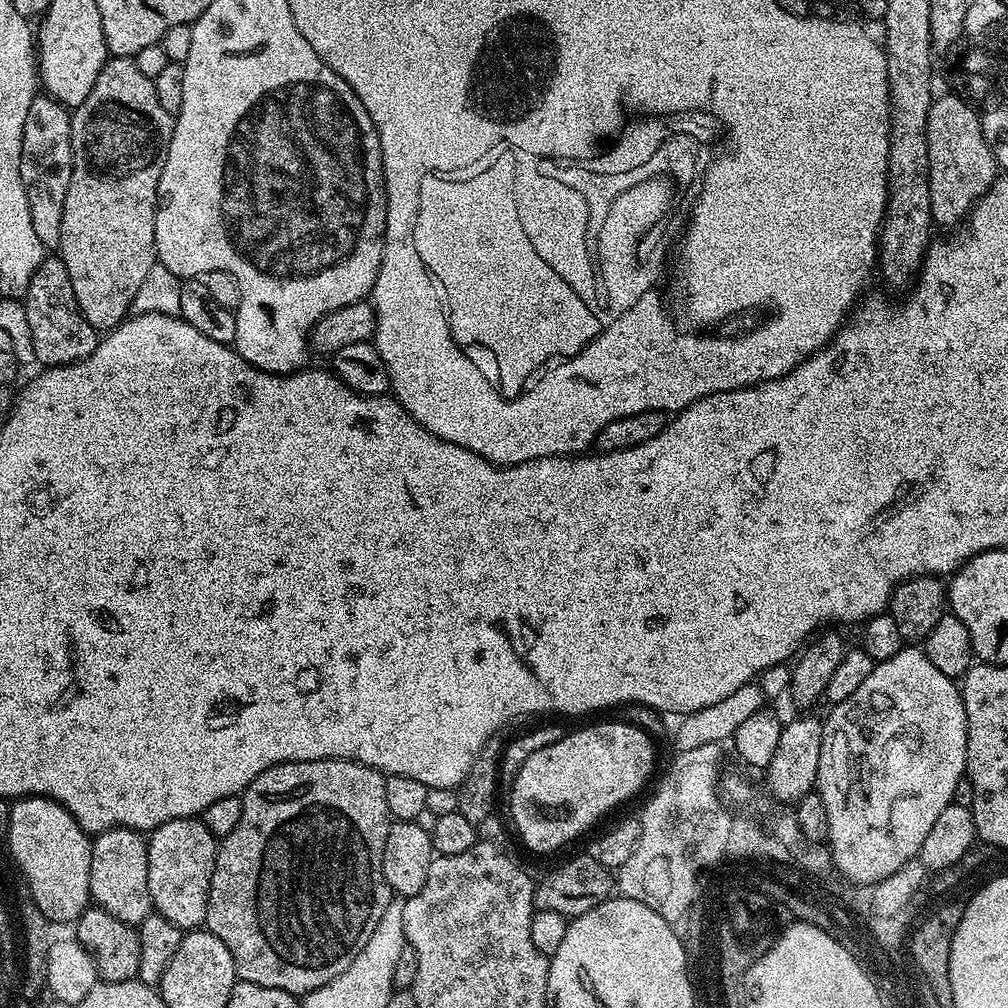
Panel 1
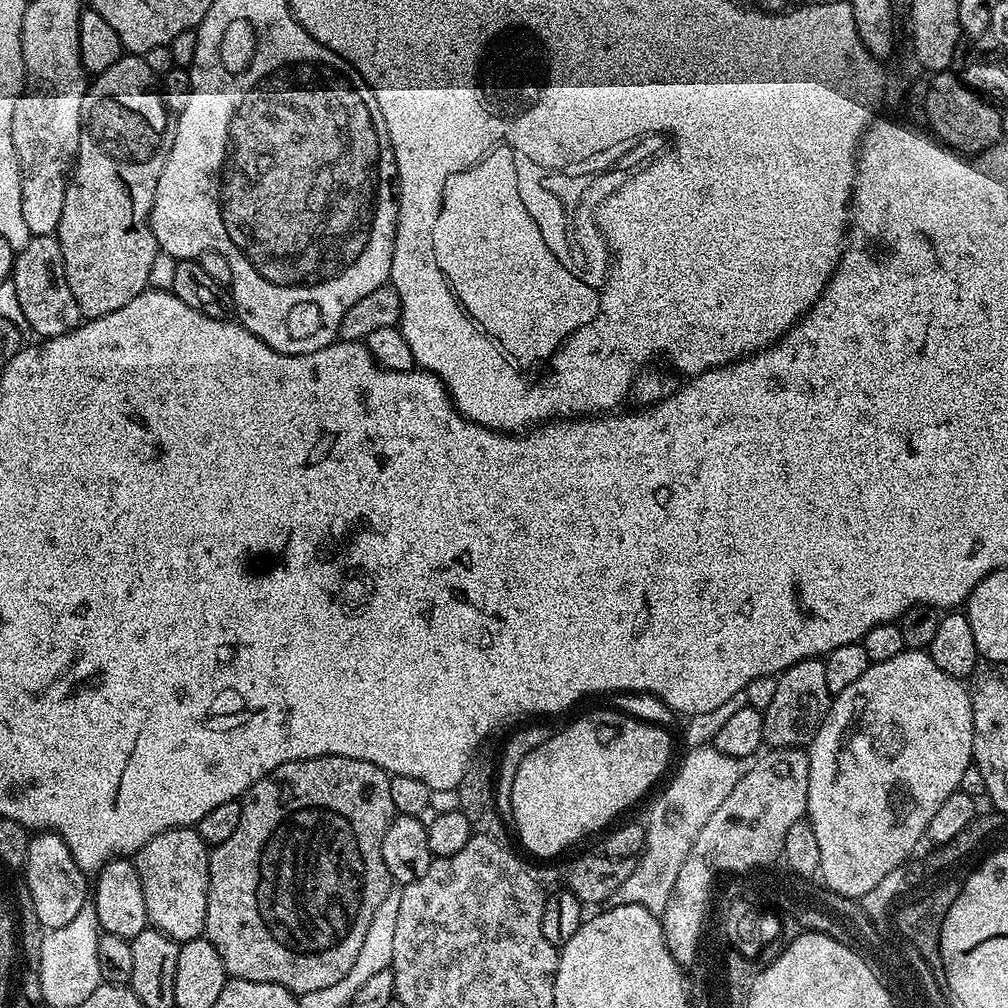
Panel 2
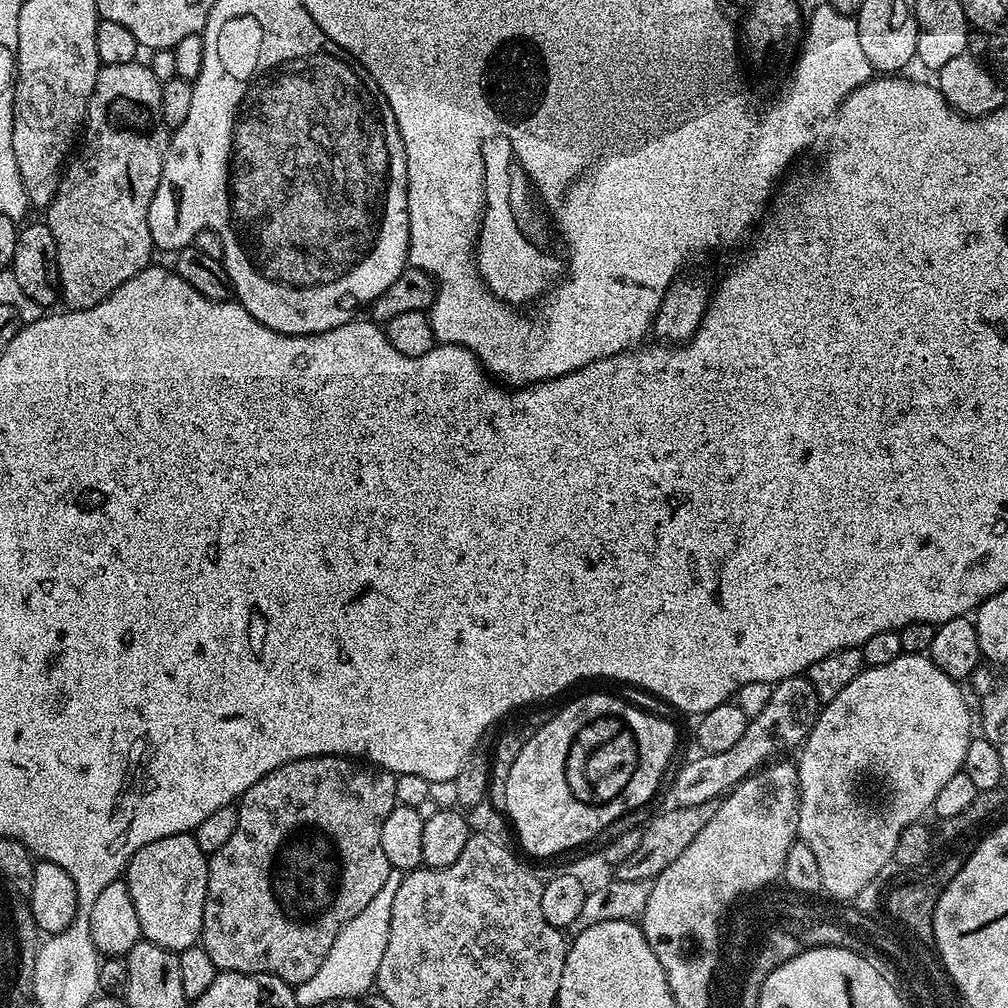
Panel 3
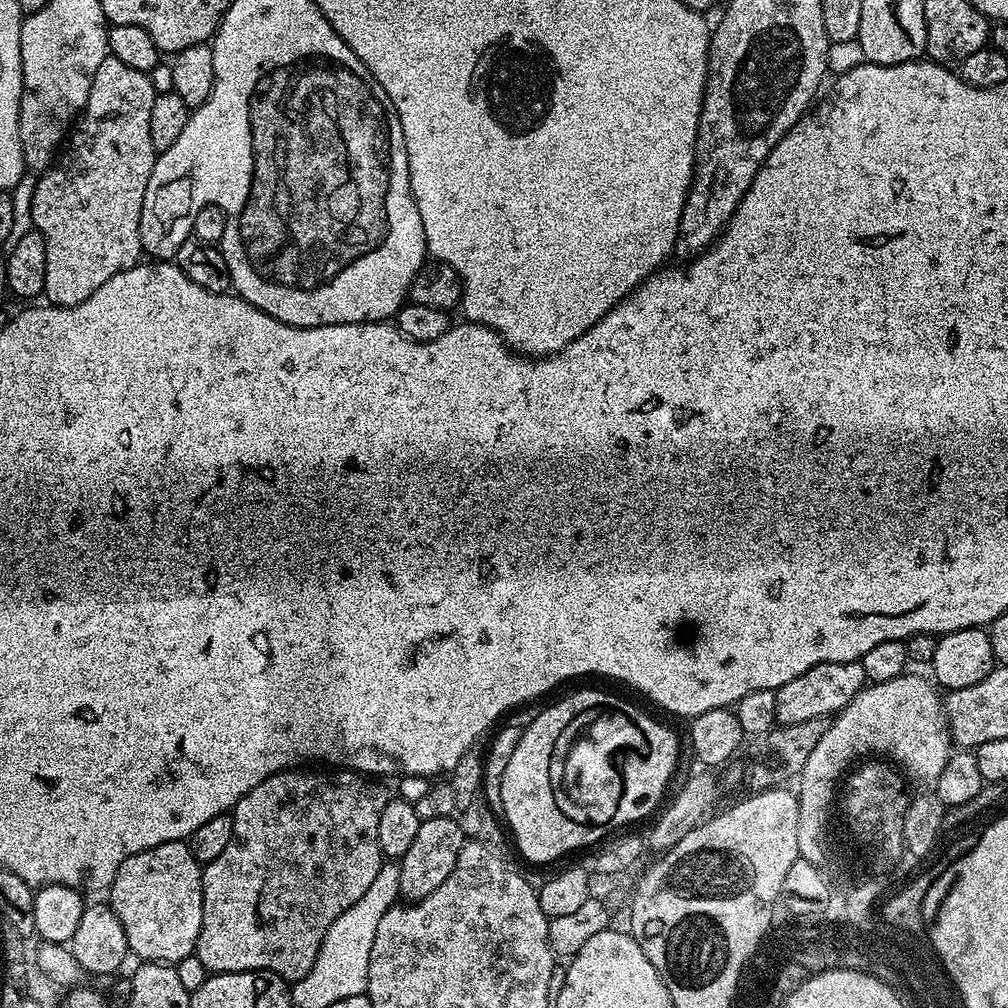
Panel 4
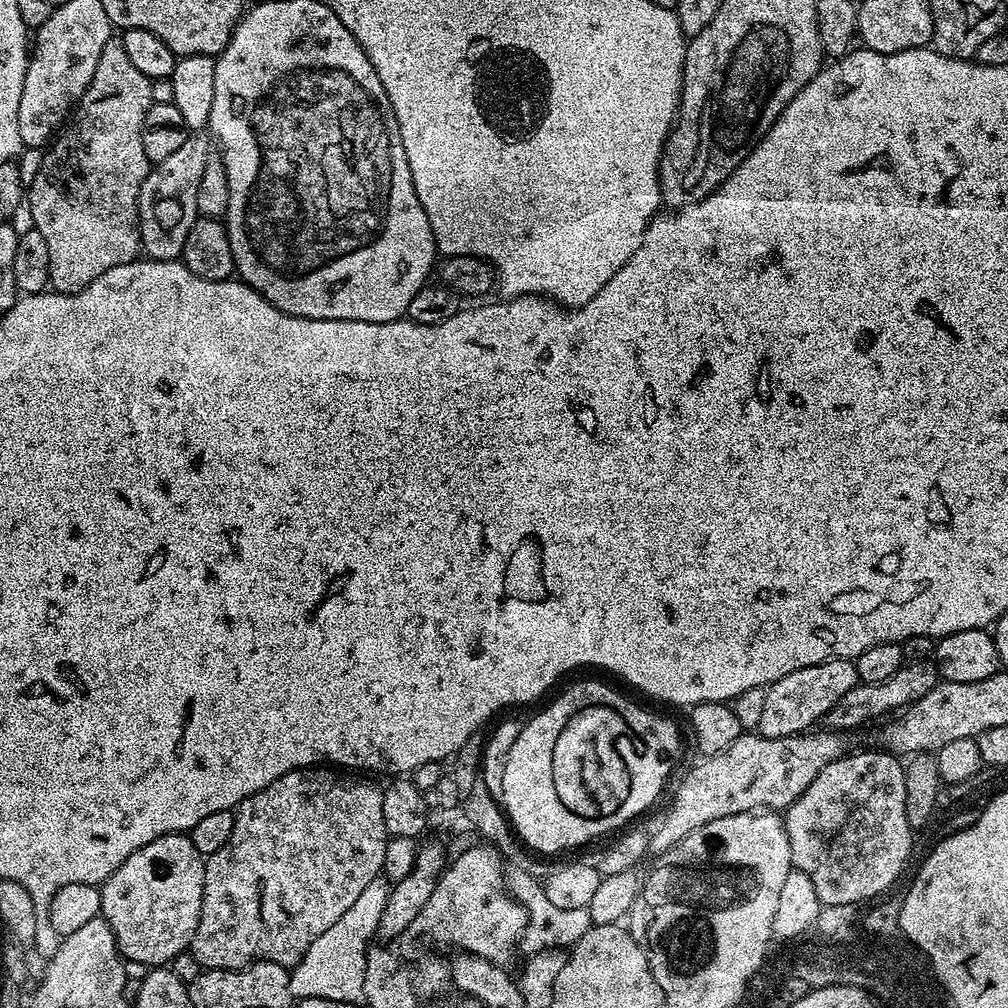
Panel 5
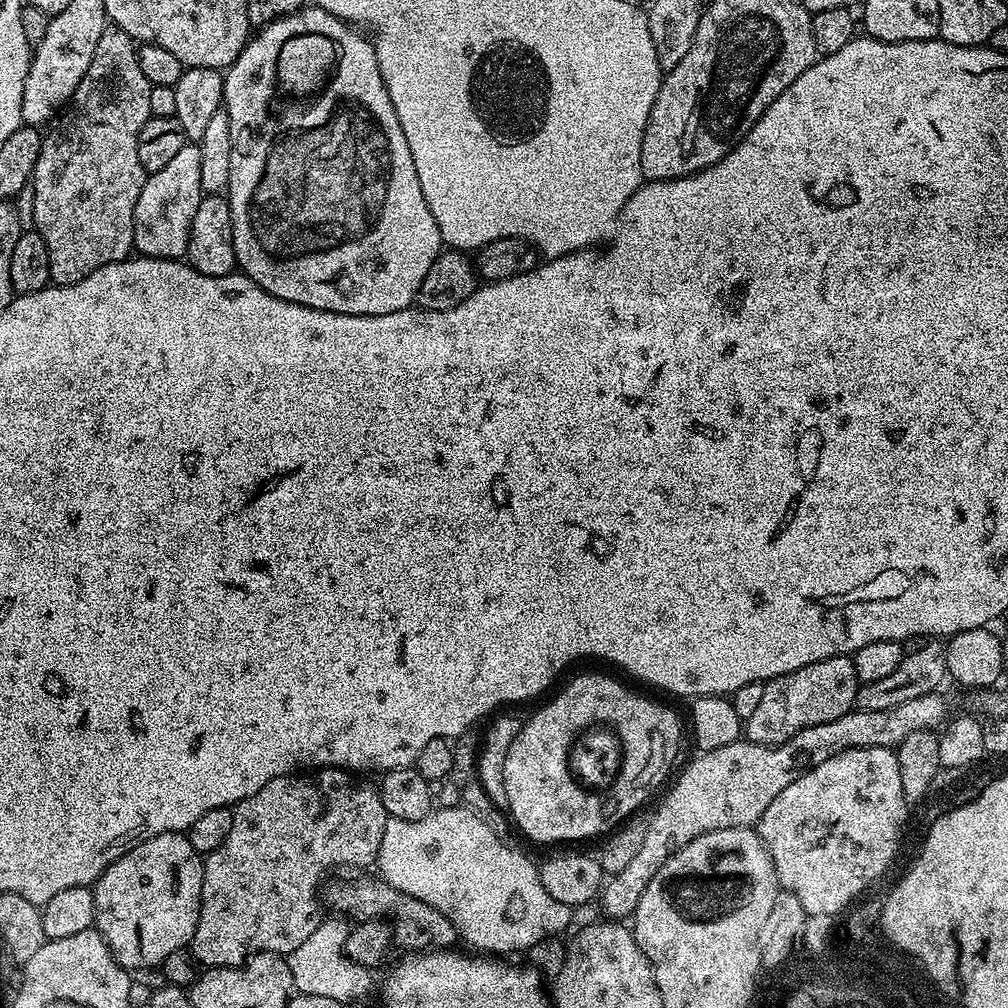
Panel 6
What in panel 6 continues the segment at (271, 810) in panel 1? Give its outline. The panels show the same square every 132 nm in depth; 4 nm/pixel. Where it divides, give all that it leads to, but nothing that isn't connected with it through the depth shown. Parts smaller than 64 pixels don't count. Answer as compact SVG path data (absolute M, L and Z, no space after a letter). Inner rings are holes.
M317 768L305 771L303 774L274 778L270 782L266 782L266 786L262 786L262 790L250 794L250 798L239 800L234 805L232 808L234 823L230 826L230 834L226 834L226 842L222 842L222 846L218 846L218 850L207 853L203 857L204 877L202 878L200 913L198 914L198 926L194 930L194 938L190 945L191 955L197 965L204 968L237 968L259 952L287 954L298 950L298 946L302 946L302 942L306 942L306 938L310 938L310 934L314 934L314 930L322 919L322 913L320 913L322 884L320 888L320 879L323 878L324 872L330 871L331 868L348 868L351 864L356 868L364 868L367 864L369 866L375 865L378 846L382 846L382 834L386 834L386 822L390 817L382 806L380 789L375 783L367 784L364 780L367 779L343 768Z

